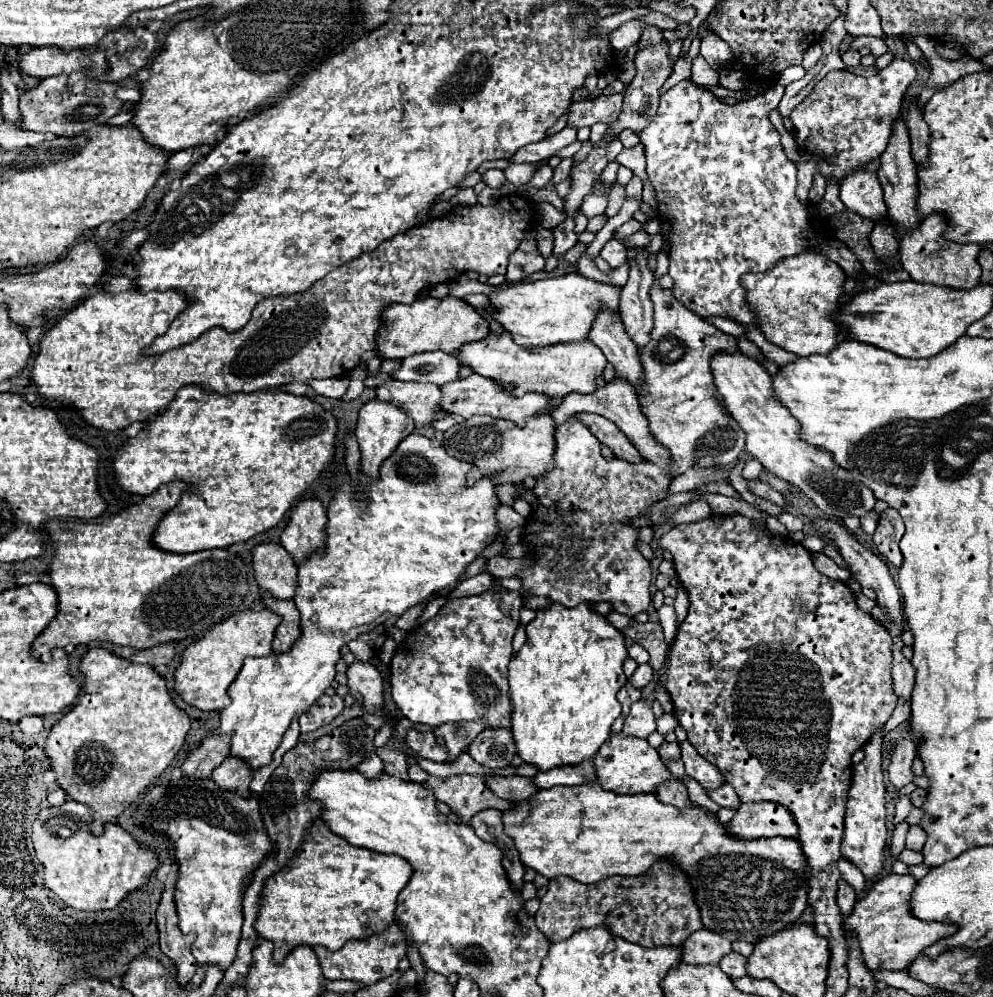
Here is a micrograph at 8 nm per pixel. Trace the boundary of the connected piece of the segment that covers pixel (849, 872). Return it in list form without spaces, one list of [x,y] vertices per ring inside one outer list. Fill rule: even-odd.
[[[845,858],[839,860],[839,872],[841,872],[841,880],[845,880],[845,882],[849,882],[849,886],[853,886],[855,894],[861,894],[865,890],[865,876],[857,868],[853,868],[849,860],[845,860]]]

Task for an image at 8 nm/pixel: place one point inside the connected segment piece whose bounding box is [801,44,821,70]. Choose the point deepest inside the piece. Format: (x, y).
(814, 52)

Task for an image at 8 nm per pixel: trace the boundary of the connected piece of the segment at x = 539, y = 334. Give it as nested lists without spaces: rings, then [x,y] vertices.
[[[575,272],[575,274],[567,274],[567,276],[559,276],[559,278],[545,278],[545,280],[537,280],[537,282],[511,284],[499,292],[493,292],[489,296],[489,300],[491,300],[491,306],[495,310],[495,318],[503,324],[503,328],[507,332],[513,334],[513,340],[517,344],[521,344],[521,346],[553,346],[559,342],[583,342],[583,340],[587,340],[589,330],[591,330],[597,314],[603,308],[619,312],[617,310],[619,294],[621,294],[621,286],[597,282],[597,280],[585,278],[583,274]]]

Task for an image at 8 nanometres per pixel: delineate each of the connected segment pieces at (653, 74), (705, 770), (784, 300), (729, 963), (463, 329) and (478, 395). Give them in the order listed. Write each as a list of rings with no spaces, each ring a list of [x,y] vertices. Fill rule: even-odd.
[[[663,40],[657,46],[639,50],[637,56],[635,56],[635,68],[637,68],[637,74],[627,88],[627,96],[625,96],[625,102],[623,102],[623,112],[619,116],[619,122],[609,126],[609,134],[619,134],[623,128],[630,128],[634,132],[642,131],[645,126],[649,126],[649,120],[653,120],[653,116],[657,112],[657,106],[659,106],[659,88],[663,86],[663,82],[671,74],[667,42]]]
[[[681,742],[679,746],[681,746],[681,760],[685,764],[687,776],[695,778],[705,790],[717,788],[725,782],[719,768],[715,764],[707,762],[703,756],[699,756],[697,750],[689,742]]]
[[[803,252],[793,258],[783,258],[773,270],[761,274],[745,274],[741,278],[743,286],[747,288],[747,300],[759,316],[759,328],[765,334],[765,338],[797,356],[829,354],[839,344],[841,326],[837,324],[835,318],[839,314],[839,306],[841,306],[839,298],[843,296],[845,280],[847,276],[841,270],[841,266],[829,260],[825,254],[817,254],[817,252]]]
[[[731,952],[731,954],[727,954],[727,956],[719,962],[719,968],[721,968],[731,980],[737,980],[737,978],[741,978],[741,976],[747,974],[747,960],[745,960],[745,956],[741,956],[741,954],[737,954],[737,952]]]
[[[445,296],[445,298],[423,298],[413,304],[391,304],[383,310],[385,326],[377,334],[377,352],[383,358],[403,360],[411,354],[441,350],[447,354],[457,354],[457,350],[465,342],[477,342],[489,334],[489,322],[479,314],[473,306],[469,306],[461,298]]]
[[[471,374],[469,378],[449,382],[449,384],[441,386],[441,390],[443,390],[441,408],[451,414],[459,414],[463,418],[471,418],[475,414],[489,414],[495,418],[509,418],[521,426],[531,416],[539,416],[541,412],[555,410],[553,398],[545,398],[545,394],[525,394],[521,398],[513,398],[513,394],[509,394],[509,390],[501,390],[501,386],[497,386],[497,382],[489,382],[489,378],[481,378],[479,374]]]

